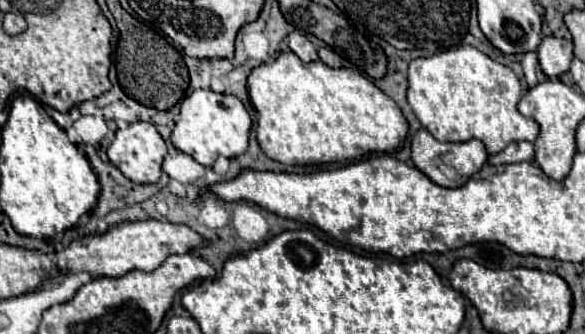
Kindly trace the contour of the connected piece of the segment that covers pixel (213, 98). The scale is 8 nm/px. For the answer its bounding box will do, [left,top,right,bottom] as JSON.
[171,90,251,166]

